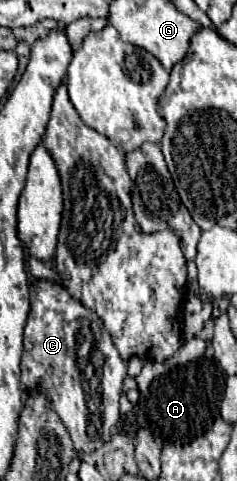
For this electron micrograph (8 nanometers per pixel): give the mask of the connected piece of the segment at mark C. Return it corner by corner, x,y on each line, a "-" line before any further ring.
35,280
23,336
21,384
27,392
39,386
47,388
47,398
67,426
77,452
91,454
109,442
111,428
119,422
119,396
125,376
127,362
117,354
101,318
81,306
65,286

